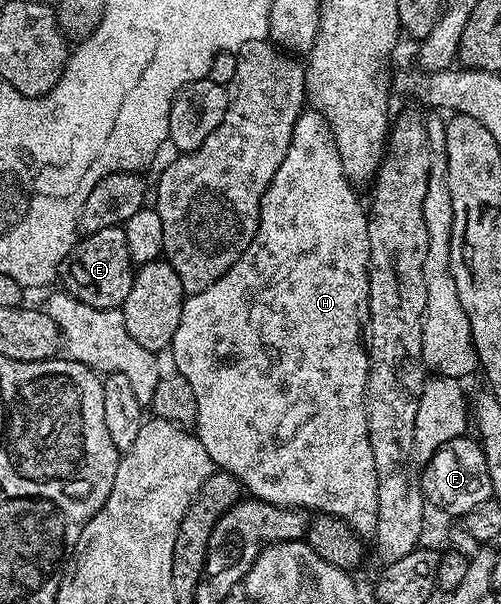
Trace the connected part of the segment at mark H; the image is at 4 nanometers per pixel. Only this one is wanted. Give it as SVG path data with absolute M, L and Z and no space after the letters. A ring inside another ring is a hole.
M315 111L301 113L299 119L294 123L294 135L292 136L290 147L286 151L286 159L282 159L282 163L278 167L278 171L274 175L270 187L264 193L264 198L260 204L260 226L256 232L256 240L252 242L250 252L243 259L237 261L234 267L230 267L230 271L226 271L226 275L222 275L222 279L214 279L214 283L210 283L210 287L185 296L184 306L182 307L182 319L178 319L178 331L174 331L170 354L172 353L172 361L176 364L173 365L175 372L181 373L186 379L186 383L190 383L190 387L194 387L194 399L198 403L194 432L199 437L202 447L206 447L206 453L210 455L212 464L217 470L238 478L243 488L247 492L248 489L252 492L249 494L255 500L265 501L268 505L279 505L285 509L303 509L305 511L315 511L316 513L328 513L331 517L337 517L338 520L344 522L353 533L357 535L363 535L363 533L372 535L376 532L376 516L378 515L378 471L376 470L374 451L370 451L370 439L368 438L368 406L366 404L366 394L368 391L368 350L362 344L366 337L366 314L368 312L368 264L370 263L370 239L368 238L369 214L366 212L365 206L364 209L360 206L360 201L356 198L352 185L353 182L344 173L342 159L338 155L336 145L332 142L332 133L328 130L327 119L324 118L322 113Z

